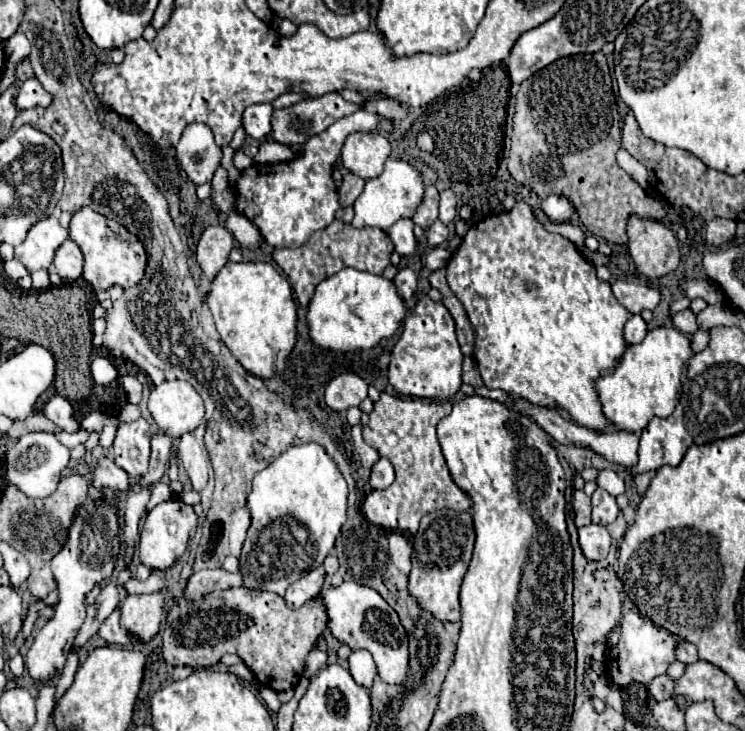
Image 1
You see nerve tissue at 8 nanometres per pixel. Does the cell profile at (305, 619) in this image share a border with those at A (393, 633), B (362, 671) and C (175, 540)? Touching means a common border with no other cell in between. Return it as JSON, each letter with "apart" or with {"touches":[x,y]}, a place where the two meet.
{"A":{"touches":[324,610]},"B":"apart","C":"apart"}

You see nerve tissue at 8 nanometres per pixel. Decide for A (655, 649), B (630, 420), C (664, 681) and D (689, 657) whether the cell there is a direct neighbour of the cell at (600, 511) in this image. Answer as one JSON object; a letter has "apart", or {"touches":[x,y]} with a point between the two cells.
{"A":"apart","B":"apart","C":"apart","D":"apart"}

